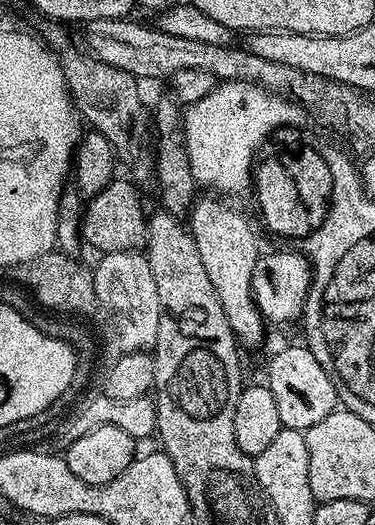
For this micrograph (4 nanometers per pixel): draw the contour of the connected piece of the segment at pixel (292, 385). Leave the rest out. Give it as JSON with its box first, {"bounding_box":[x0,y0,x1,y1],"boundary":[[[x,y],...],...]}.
{"bounding_box":[267,344,339,431],"boundary":[[[304,344],[289,346],[270,360],[267,385],[271,396],[275,396],[281,425],[287,430],[307,431],[339,406],[337,389],[331,376],[327,376],[323,364],[315,360],[313,353]]]}

